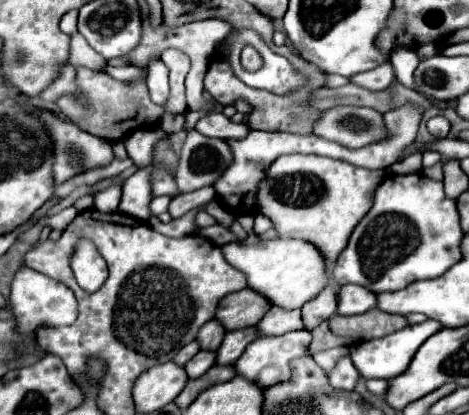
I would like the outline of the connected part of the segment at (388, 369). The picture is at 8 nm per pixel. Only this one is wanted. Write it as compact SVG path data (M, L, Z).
M426 320L426 322L416 324L416 326L406 326L406 328L398 330L398 332L388 334L388 336L360 342L360 344L356 344L356 346L350 348L352 362L358 368L360 376L364 376L364 378L384 378L384 380L392 380L394 376L400 376L402 372L406 372L410 360L414 358L414 352L426 342L426 338L430 338L440 328L442 328L440 322Z

